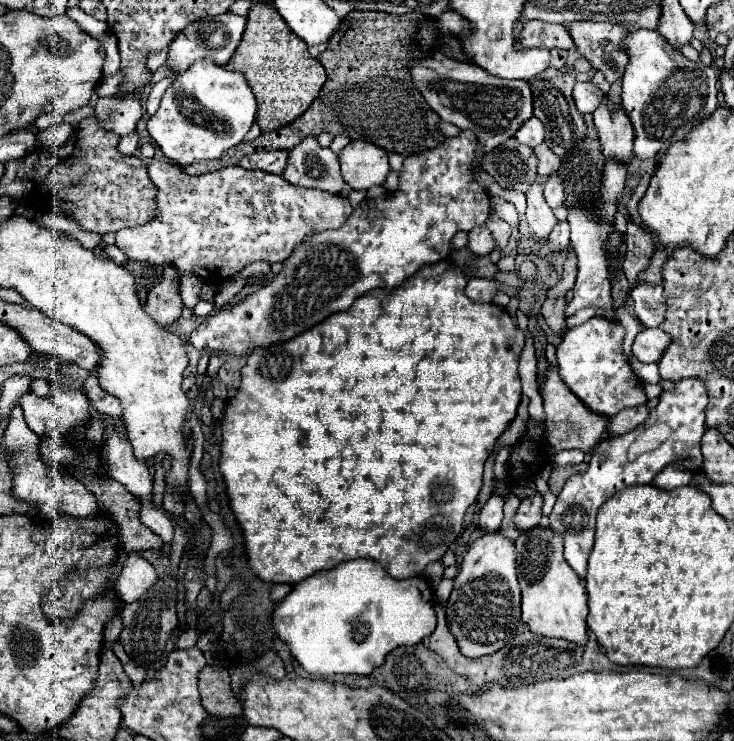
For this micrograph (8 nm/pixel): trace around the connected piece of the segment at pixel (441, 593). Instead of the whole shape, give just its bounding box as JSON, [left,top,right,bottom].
[437,578,453,604]

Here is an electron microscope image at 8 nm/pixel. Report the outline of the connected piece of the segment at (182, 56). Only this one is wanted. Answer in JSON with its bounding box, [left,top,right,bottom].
[167,12,247,74]

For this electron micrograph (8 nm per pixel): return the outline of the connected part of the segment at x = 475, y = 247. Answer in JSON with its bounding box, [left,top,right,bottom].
[467,226,497,256]

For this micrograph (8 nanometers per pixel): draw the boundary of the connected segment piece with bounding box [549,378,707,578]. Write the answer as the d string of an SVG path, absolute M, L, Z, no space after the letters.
M683 378L675 382L673 390L665 390L659 400L657 408L649 412L649 418L639 428L617 438L605 438L595 446L587 472L567 480L549 514L549 526L565 538L565 560L581 578L585 578L587 560L593 548L595 516L605 500L627 486L651 484L669 464L683 464L687 460L689 470L697 472L703 468L701 436L705 434L705 384L699 378Z

